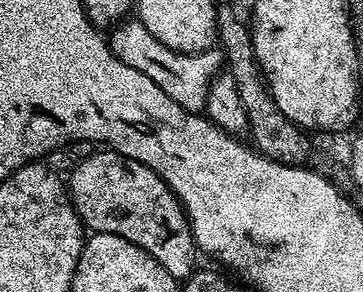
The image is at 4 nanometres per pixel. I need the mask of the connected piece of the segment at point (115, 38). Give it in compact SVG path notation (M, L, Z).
M138 19L121 21L111 33L107 38L108 46L115 57L126 63L126 67L134 67L134 71L142 71L142 75L154 79L154 83L158 83L158 87L162 87L162 91L166 91L166 95L186 111L200 113L203 110L210 83L226 65L223 49L213 47L201 53L179 53L166 47L166 43L158 43L158 39L154 39Z

